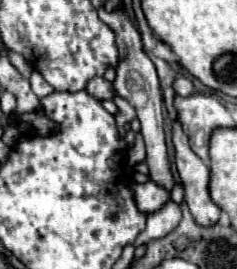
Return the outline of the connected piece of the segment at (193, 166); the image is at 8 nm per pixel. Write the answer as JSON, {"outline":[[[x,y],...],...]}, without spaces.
{"outline":[[[174,123],[172,129],[172,143],[176,147],[176,167],[182,181],[182,187],[186,191],[186,203],[188,209],[198,225],[216,225],[220,219],[220,207],[210,199],[208,193],[208,181],[210,181],[210,169],[208,165],[190,149],[188,137],[184,135],[180,123]]]}

